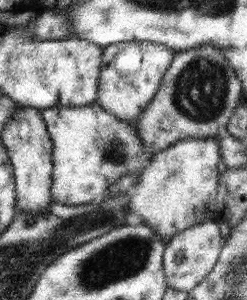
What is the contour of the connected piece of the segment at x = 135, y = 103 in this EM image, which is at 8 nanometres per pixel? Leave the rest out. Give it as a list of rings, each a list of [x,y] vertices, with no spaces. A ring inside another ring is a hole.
[[[128,41],[103,47],[103,64],[98,77],[99,83],[95,103],[99,104],[106,112],[117,116],[119,120],[123,120],[123,122],[135,122],[139,114],[145,110],[158,92],[164,73],[169,69],[175,53],[171,48],[150,41]],[[122,48],[132,50],[132,60],[136,60],[136,56],[140,52],[140,64],[138,64],[138,70],[134,74],[120,74],[116,64],[114,64],[116,56]]]

